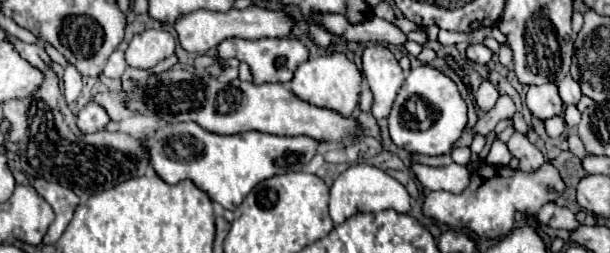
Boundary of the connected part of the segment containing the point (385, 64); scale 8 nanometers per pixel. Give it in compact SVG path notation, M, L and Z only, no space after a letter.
M382 44L368 46L364 50L362 62L362 74L368 80L370 90L374 94L370 112L376 120L386 118L390 114L390 106L398 94L398 88L404 82L404 72L394 54Z

